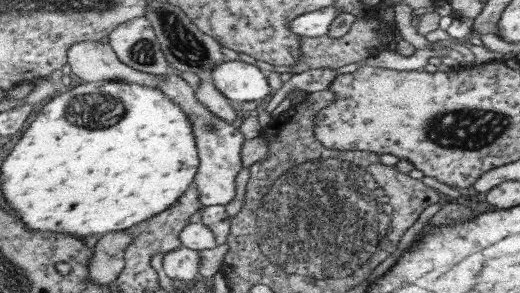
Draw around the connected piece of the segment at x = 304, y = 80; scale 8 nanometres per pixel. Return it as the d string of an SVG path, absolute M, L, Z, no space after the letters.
M316 68L302 74L294 74L277 90L265 108L266 113L271 115L273 110L280 106L280 102L284 102L288 98L288 95L291 92L295 92L295 90L302 90L307 93L328 91L330 85L338 78L338 75L340 74L338 74L336 68Z

